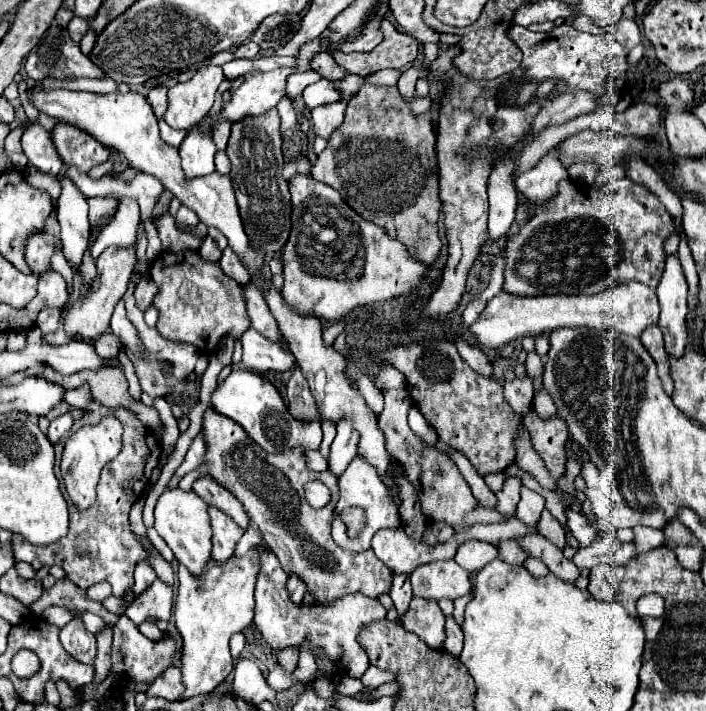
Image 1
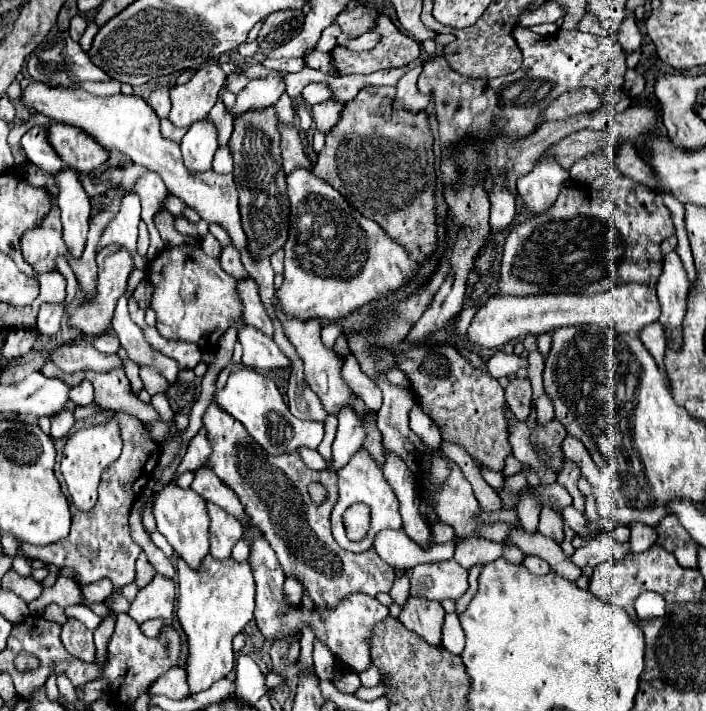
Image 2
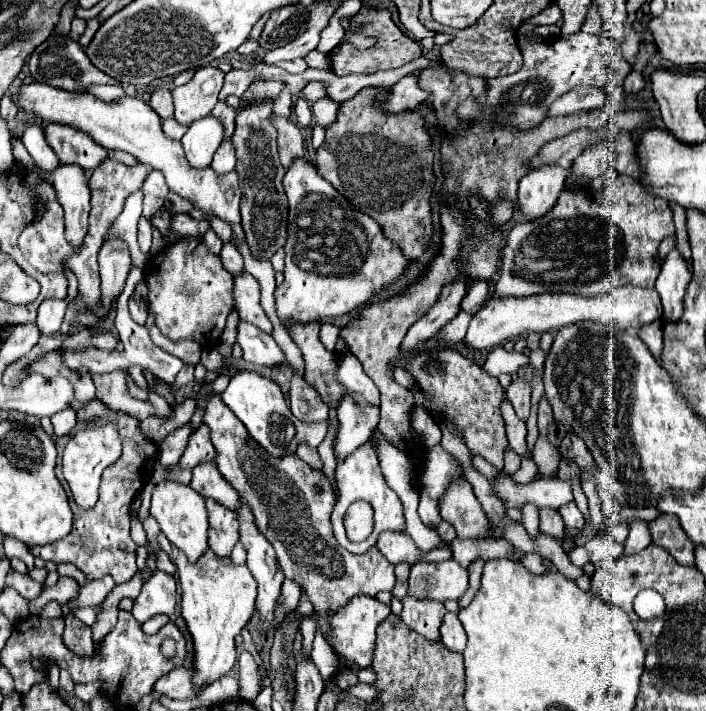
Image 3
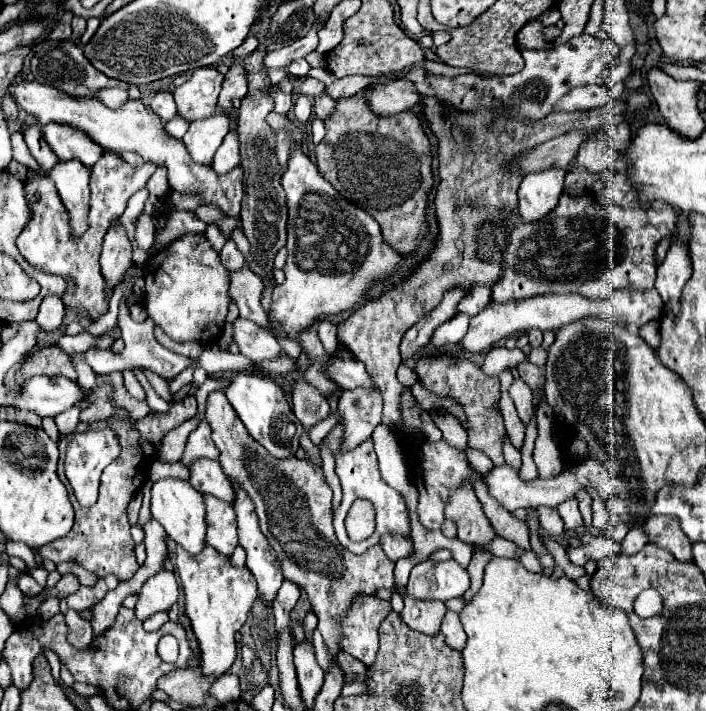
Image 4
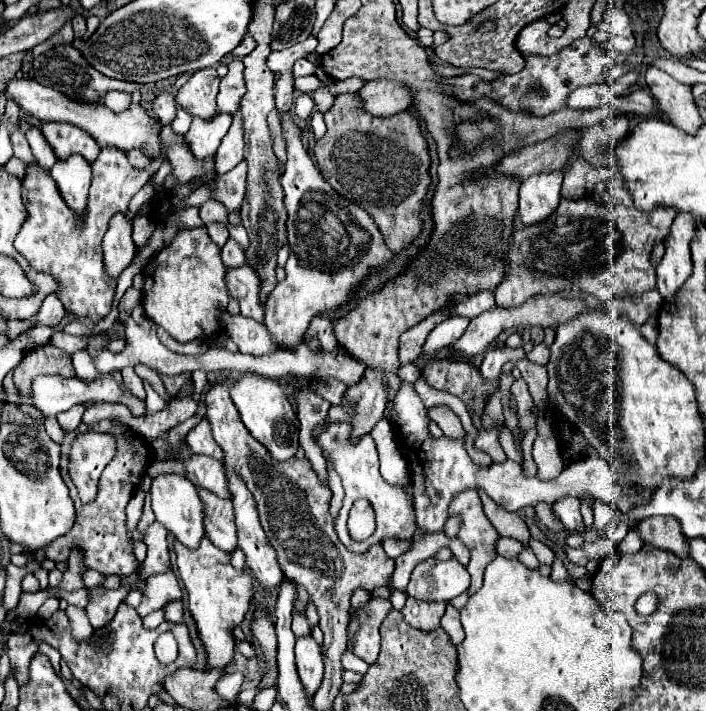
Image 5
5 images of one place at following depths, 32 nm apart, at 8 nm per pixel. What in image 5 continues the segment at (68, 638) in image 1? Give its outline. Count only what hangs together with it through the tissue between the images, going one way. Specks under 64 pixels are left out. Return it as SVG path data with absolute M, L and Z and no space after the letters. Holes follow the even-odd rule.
M68 606L66 608L66 616L68 616L68 622L70 622L70 628L72 628L72 638L76 642L84 642L92 636L94 628L90 626L90 620L86 616L86 610L80 610L80 608L74 608L74 606Z

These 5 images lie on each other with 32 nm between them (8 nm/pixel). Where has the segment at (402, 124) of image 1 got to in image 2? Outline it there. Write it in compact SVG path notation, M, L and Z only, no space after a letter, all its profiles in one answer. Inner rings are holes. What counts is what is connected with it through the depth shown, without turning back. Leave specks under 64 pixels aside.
M364 86L358 96L346 102L342 112L342 120L334 126L330 134L326 134L326 146L318 154L318 160L312 172L336 188L352 208L356 208L362 216L374 220L378 226L386 230L386 234L402 244L406 252L412 256L416 246L420 250L422 260L430 260L438 248L436 240L436 170L434 170L434 136L428 122L428 112L408 112L396 110L396 88L386 86Z

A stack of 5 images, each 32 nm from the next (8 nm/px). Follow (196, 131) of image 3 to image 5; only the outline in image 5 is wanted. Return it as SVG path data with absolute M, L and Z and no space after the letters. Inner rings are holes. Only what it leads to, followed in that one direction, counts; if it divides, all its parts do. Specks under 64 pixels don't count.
M218 114L208 120L194 118L184 140L196 160L206 160L216 154L226 132L228 132L228 116L224 114Z

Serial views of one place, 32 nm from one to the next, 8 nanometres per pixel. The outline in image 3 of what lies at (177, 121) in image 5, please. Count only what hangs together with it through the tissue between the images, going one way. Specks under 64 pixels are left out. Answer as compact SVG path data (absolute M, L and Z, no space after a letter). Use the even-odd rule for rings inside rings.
M172 118L162 122L162 132L164 132L168 138L172 138L172 140L180 140L186 130L188 130L188 128L184 128L184 126L176 126Z

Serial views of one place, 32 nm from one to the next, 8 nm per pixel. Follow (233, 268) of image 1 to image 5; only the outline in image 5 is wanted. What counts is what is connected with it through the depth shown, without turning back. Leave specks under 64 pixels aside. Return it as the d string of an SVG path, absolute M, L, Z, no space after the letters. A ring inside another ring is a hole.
M228 238L220 254L222 254L222 262L226 268L238 268L246 263L245 252L232 238Z

